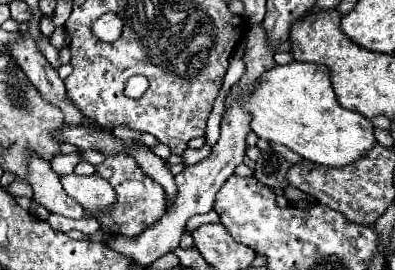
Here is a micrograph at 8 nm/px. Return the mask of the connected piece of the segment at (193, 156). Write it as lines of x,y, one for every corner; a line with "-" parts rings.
204,145
202,149
190,149
190,147
188,147
188,149
182,153
182,163
184,163
184,165
196,165
196,163
204,161
204,159
210,155
210,151
212,151
210,145

